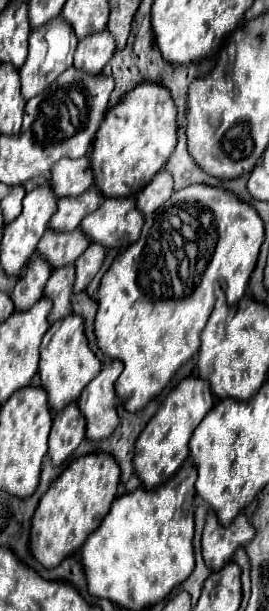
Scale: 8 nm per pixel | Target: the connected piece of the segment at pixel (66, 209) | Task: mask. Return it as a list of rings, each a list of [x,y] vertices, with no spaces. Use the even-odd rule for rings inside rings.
[[[90,187],[86,195],[76,195],[74,199],[58,199],[58,211],[50,219],[50,227],[56,231],[72,231],[80,227],[82,219],[98,209],[102,195],[98,187]]]

